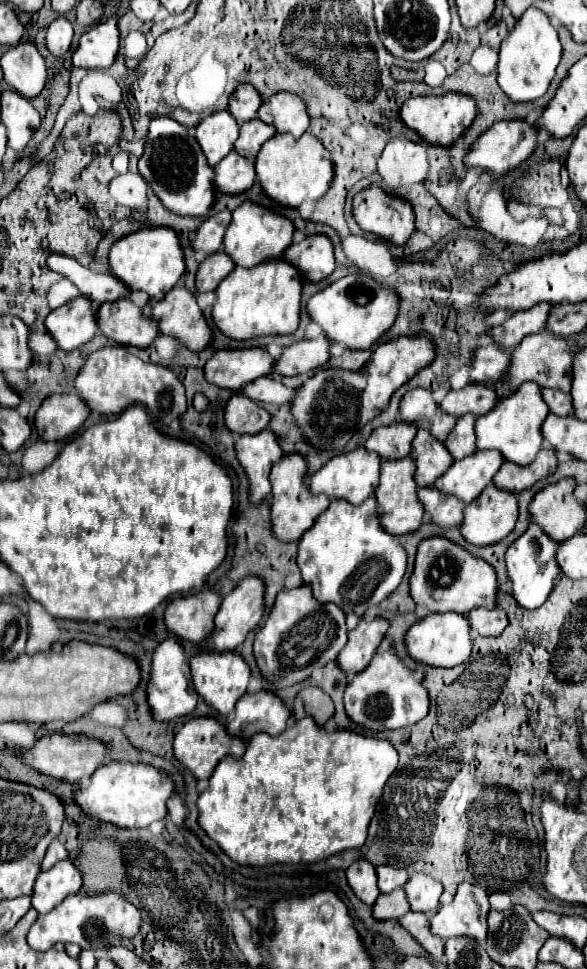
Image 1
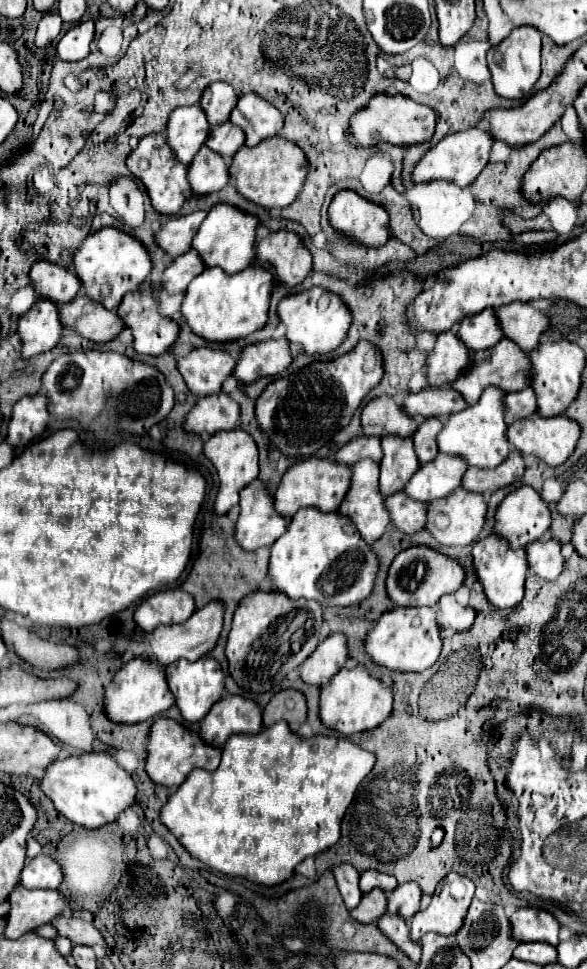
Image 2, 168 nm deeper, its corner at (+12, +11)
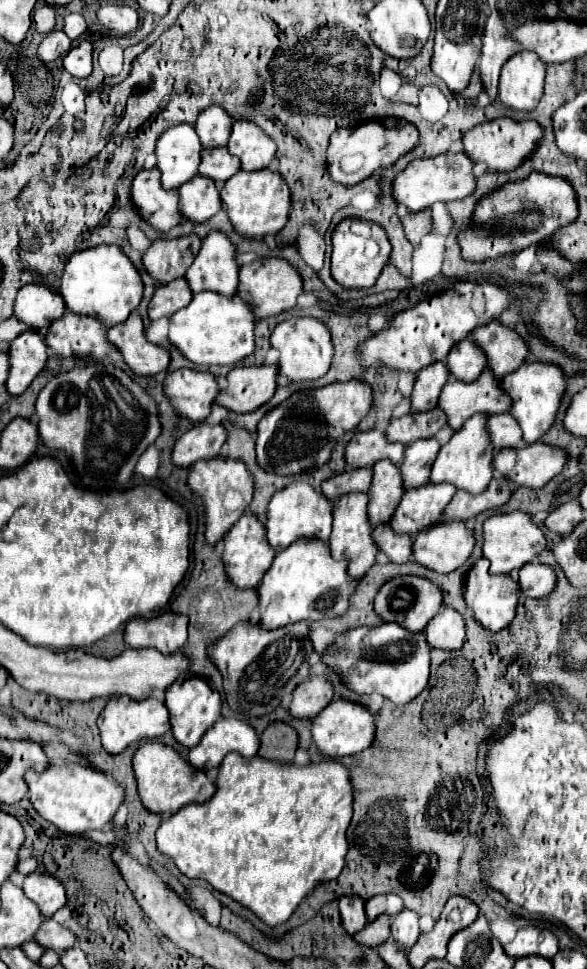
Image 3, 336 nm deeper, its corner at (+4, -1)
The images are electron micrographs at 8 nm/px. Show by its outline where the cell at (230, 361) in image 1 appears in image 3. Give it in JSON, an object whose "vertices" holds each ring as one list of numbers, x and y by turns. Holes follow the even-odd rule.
{"vertices":[[179,369,165,377,163,393,177,415,191,423,199,423,211,413,211,403,217,397,219,387,211,373]]}

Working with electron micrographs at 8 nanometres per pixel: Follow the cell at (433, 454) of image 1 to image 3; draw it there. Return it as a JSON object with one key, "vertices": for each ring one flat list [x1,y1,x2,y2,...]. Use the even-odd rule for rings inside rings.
{"vertices":[[375,463,367,505,371,527,379,523,389,523,403,493,405,489,401,487,401,473,397,471,397,467,393,467,393,463]]}

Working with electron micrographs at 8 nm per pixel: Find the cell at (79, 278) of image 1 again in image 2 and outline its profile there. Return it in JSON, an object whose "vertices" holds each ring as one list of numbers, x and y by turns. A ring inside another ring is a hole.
{"vertices":[[39,259,31,267,31,283,41,297,53,299,55,303,69,303,81,291,81,279,67,267,49,259]]}

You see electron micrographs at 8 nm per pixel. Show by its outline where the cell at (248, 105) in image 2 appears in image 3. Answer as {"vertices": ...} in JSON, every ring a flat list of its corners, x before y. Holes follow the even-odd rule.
{"vertices":[[239,119,233,123,233,131,227,145,229,153,241,161,245,171,261,171,271,165,275,157,275,143,253,123]]}

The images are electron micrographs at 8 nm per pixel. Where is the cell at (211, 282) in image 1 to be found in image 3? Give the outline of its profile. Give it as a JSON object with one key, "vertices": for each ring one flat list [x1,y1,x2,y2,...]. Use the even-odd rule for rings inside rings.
{"vertices":[[183,277,175,279,173,283,167,283,167,285,157,285,153,299,149,303,147,315,151,321,161,319,161,317,171,317,181,307,185,307,189,303,189,299,193,299,193,293,189,291,189,287,185,287]]}

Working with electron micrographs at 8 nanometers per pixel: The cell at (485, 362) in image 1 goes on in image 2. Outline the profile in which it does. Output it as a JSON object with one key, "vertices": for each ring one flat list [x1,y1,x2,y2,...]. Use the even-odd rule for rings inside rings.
{"vertices":[[451,331,439,333,437,345,429,351,427,365,429,365,429,385,431,387,445,387,453,385,459,375,471,365,471,351,465,343]]}

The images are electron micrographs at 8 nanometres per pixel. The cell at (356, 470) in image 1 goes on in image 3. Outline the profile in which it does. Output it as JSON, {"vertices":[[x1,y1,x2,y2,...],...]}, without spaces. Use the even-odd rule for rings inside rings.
{"vertices":[[291,483,277,491,267,507,267,521,265,521,265,537,271,547,289,547,301,537,307,539,319,539,327,541,329,531,331,531,331,521,333,521,333,503,321,495,321,491,313,489,309,483]]}

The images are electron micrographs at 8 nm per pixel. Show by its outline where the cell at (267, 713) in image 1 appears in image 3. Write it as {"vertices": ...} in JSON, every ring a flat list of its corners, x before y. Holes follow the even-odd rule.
{"vertices":[[217,719,217,723,201,737,199,745,187,755,187,761,195,769,205,769,213,773,227,753,235,751,241,757,253,757,259,749,259,735,255,729,237,719]]}

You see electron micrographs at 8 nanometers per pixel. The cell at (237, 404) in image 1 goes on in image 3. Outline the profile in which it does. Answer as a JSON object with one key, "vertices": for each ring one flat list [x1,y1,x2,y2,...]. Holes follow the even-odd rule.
{"vertices":[[195,425,175,441,171,463,175,467,191,467,201,459,211,459,223,447,225,437,227,431,221,425]]}

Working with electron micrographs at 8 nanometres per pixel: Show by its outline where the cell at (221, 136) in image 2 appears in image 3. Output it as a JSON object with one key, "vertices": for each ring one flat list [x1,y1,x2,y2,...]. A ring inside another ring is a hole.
{"vertices":[[225,147,201,151,201,165,199,165,201,177,213,179,215,183,223,183,225,179,233,177,237,171,239,171,237,159,231,159,231,155,225,151]]}

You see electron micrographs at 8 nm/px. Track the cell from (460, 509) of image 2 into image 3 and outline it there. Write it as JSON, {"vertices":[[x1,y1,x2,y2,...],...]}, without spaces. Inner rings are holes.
{"vertices":[[441,519,441,523,417,533,413,539,413,561,431,571,449,573,469,559,473,545,473,533,465,523]]}

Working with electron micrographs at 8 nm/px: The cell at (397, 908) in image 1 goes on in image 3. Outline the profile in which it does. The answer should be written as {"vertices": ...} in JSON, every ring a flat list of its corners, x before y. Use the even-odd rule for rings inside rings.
{"vertices":[[381,915,381,919,367,923,365,929,357,935,353,935,355,943,361,943,365,947,379,947,381,943,385,943,389,939,389,917]]}

